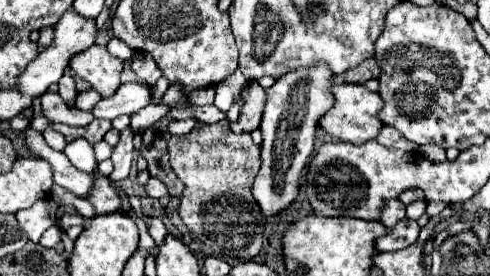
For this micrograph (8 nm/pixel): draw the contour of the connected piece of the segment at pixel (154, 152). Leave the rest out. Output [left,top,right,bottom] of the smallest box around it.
[142,117,184,197]

